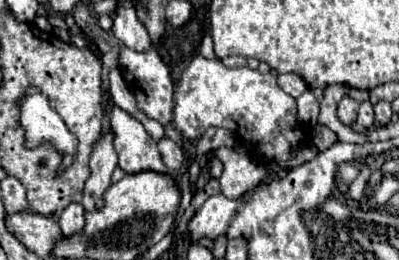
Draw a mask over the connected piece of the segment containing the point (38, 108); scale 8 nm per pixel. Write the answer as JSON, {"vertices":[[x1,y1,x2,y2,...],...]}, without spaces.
{"vertices":[[29,85,19,101,19,125,25,131,25,145,35,149,51,143,61,155,59,171,65,171,77,153,77,137,67,129,59,113,49,105,47,95,39,87]]}

